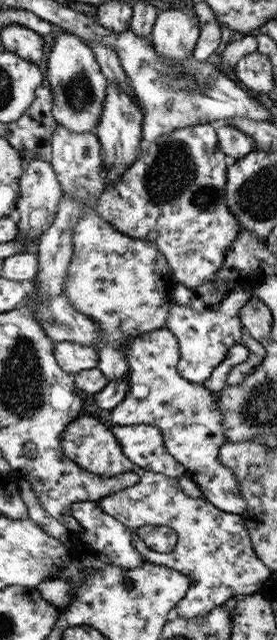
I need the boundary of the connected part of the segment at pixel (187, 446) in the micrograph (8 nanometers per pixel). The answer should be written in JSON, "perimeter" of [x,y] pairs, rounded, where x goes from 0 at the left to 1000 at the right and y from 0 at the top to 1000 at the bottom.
{"perimeter":[[[596,511],[473,525],[451,531],[444,548],[458,552],[469,567],[458,598],[469,605],[527,602],[538,614],[531,620],[502,623],[466,606],[451,625],[397,641],[401,664],[451,667],[523,661],[574,667],[599,703],[661,725],[668,742],[718,758],[744,786],[762,783],[819,802],[870,805],[892,798],[877,758],[848,739],[834,739],[834,733],[801,727],[798,698],[819,692],[819,680],[805,673],[783,617],[726,600],[679,595],[646,583],[643,569],[657,558],[646,534],[617,516]]]}

